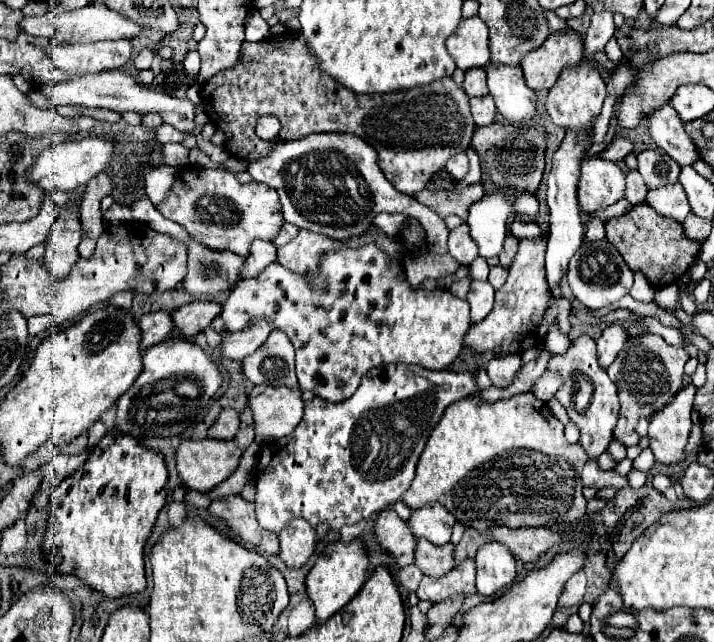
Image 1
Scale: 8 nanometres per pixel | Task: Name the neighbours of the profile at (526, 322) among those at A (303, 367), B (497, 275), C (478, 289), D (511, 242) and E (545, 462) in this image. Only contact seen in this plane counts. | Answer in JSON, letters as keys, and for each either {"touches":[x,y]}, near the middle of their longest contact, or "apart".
{"A":{"touches":[466,334]},"B":{"touches":[504,282]},"C":{"touches":[489,311]},"D":{"touches":[516,253]},"E":"apart"}

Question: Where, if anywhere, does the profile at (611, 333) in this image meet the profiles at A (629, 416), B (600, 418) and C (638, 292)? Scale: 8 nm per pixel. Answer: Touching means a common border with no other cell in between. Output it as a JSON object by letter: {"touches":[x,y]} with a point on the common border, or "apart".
{"A":{"touches":[618,353]},"B":{"touches":[597,357]},"C":"apart"}

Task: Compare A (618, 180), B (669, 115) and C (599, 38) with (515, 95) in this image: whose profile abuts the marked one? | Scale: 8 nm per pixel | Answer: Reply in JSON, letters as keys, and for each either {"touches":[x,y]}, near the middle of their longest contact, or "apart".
{"A":"apart","B":"apart","C":"apart"}

